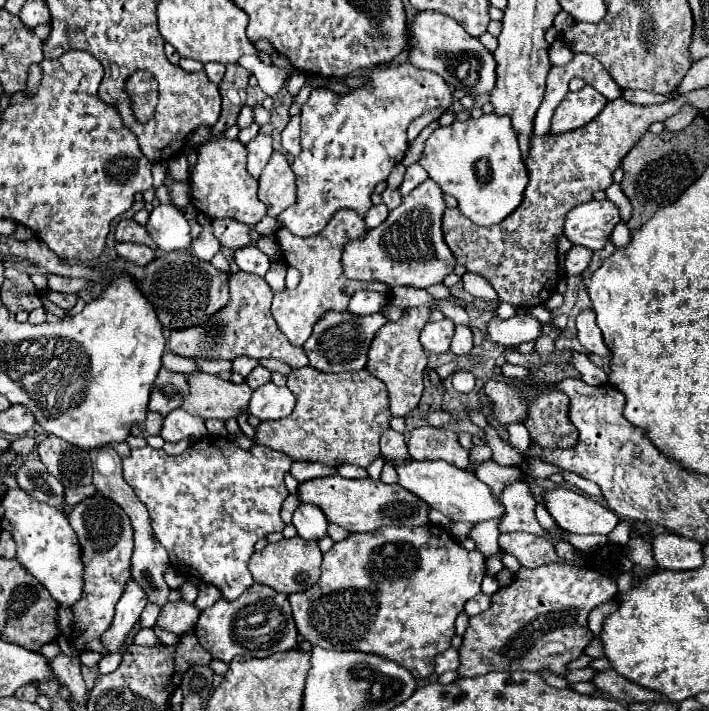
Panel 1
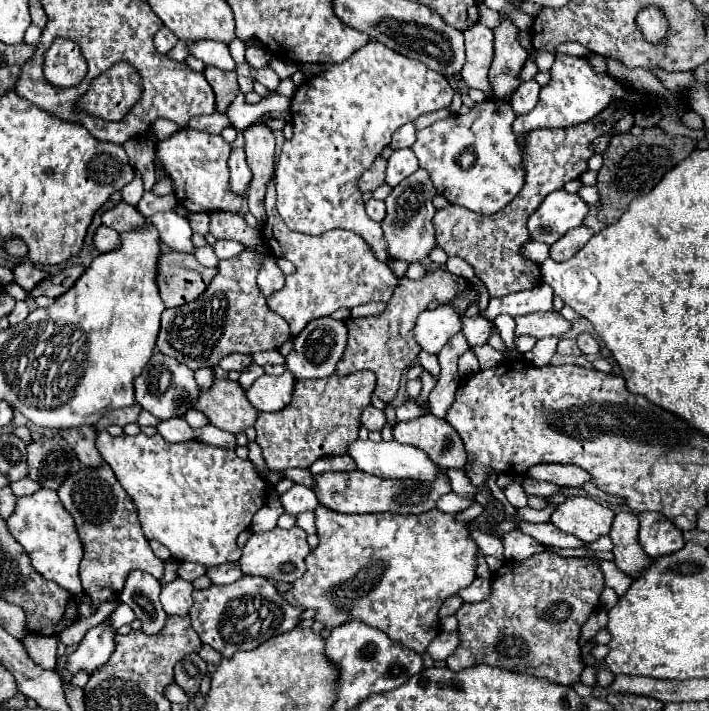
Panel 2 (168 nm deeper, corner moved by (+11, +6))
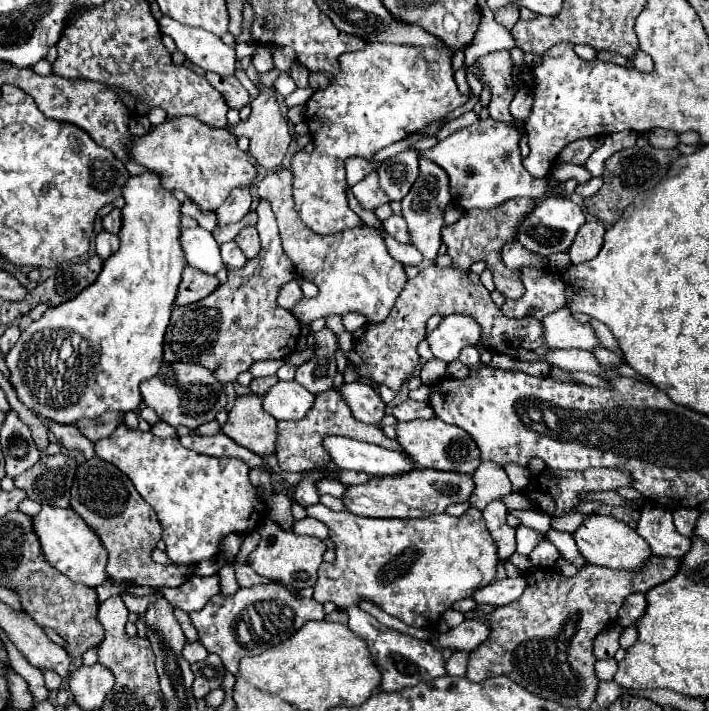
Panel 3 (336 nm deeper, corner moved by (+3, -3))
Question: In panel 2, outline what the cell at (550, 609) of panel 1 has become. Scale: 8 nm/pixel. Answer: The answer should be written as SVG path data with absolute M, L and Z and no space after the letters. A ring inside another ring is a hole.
M543 551L525 561L507 561L493 575L493 591L489 599L481 603L463 603L459 607L457 619L461 643L447 659L447 667L451 671L461 671L485 663L491 667L547 679L557 685L575 685L579 683L579 675L585 667L579 647L581 627L595 612L603 589L605 583L597 557L559 557Z

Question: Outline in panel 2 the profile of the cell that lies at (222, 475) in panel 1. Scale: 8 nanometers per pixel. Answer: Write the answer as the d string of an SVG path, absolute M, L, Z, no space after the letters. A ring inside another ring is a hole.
M101 431L101 433L97 433L97 441L95 441L95 443L97 443L97 449L99 449L101 457L105 459L105 463L111 465L111 469L115 471L119 483L123 485L123 489L129 493L129 497L131 497L133 503L137 505L137 509L139 509L139 521L141 521L143 533L145 533L145 537L147 537L149 541L151 541L151 539L157 539L159 543L163 543L177 561L195 561L195 563L203 563L203 565L207 565L207 567L215 567L215 565L227 563L227 561L237 561L237 559L241 557L241 549L237 547L235 539L237 539L237 535L239 535L241 531L245 531L245 529L251 525L253 515L255 515L255 513L263 507L263 503L265 503L265 491L267 491L265 481L257 475L257 471L255 471L255 467L253 467L253 463L251 463L249 459L247 459L247 461L245 461L245 459L239 459L233 449L211 447L211 445L201 443L201 441L169 443L169 441L165 441L159 433L155 433L153 437L147 437L147 435L143 435L143 433L139 433L139 435L135 435L135 437L131 437L131 435L111 437L107 431Z

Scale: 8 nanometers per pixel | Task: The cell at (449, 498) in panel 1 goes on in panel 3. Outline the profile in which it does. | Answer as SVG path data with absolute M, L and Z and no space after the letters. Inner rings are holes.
M327 436L323 440L333 464L343 470L365 472L377 478L399 476L415 468L415 462L399 450L387 450L377 444L359 442L343 436Z

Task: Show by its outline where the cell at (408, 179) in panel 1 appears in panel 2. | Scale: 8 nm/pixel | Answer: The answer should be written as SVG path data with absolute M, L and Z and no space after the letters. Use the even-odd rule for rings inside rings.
M397 149L387 159L387 171L385 171L387 179L385 179L385 183L389 187L395 187L405 177L409 177L417 167L419 167L419 163L417 163L417 157L413 155L411 149Z

